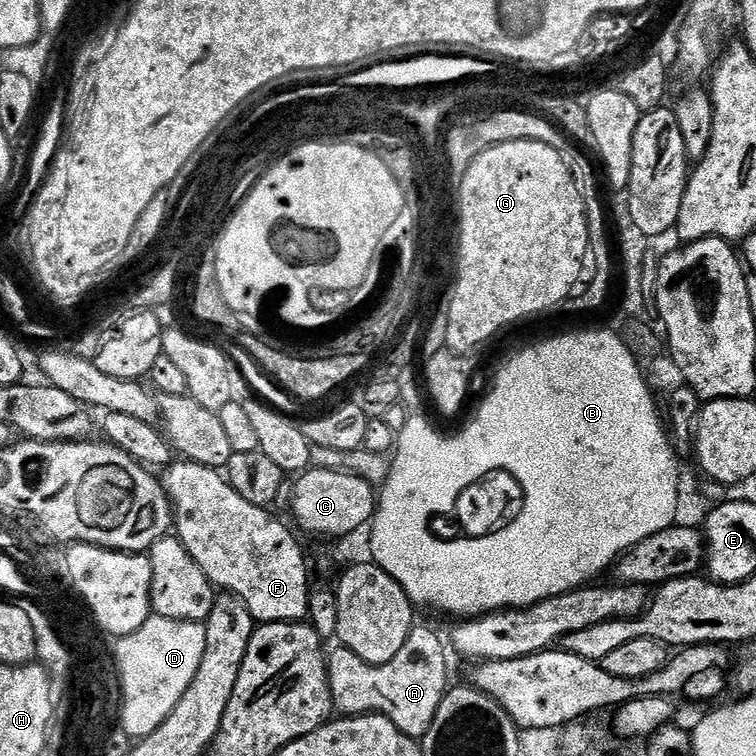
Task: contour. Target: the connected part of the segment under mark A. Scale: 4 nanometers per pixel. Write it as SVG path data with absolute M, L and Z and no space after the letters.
M414 626L410 630L402 650L398 650L398 654L394 654L394 658L390 658L390 662L385 664L367 664L349 648L336 646L326 656L333 709L344 718L379 714L394 722L394 726L398 726L402 734L413 738L424 737L450 687L449 649L446 644L445 648L434 629L420 626Z

